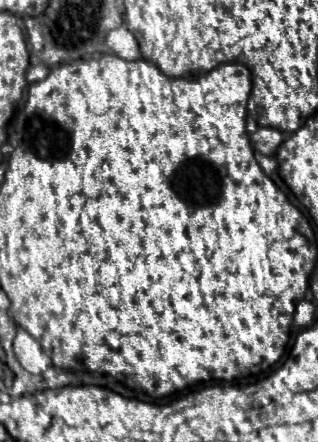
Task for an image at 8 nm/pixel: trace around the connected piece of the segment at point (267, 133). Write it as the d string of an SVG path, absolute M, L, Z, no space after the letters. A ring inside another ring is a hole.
M258 128L254 134L250 134L250 142L256 152L264 156L276 156L278 146L282 144L284 136L276 128Z

